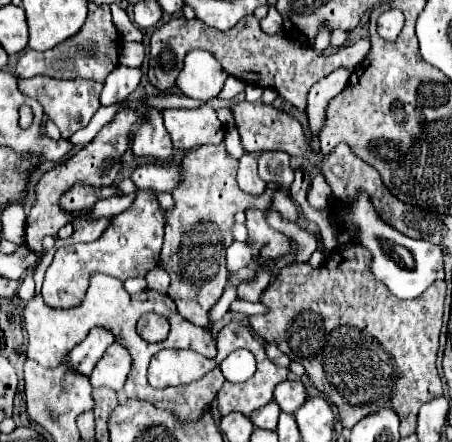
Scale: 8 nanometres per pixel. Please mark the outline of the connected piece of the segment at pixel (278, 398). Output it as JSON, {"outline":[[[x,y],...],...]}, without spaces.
{"outline":[[[283,381],[275,387],[275,403],[285,413],[295,413],[307,399],[307,391],[301,381]]]}

